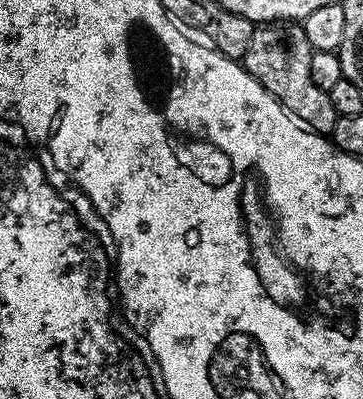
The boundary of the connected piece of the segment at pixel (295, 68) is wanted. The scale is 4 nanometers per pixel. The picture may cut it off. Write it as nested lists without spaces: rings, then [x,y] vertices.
[[[272,21],[255,28],[252,43],[242,56],[241,64],[274,96],[291,117],[297,119],[312,133],[333,134],[339,116],[332,107],[330,94],[316,87],[312,79],[312,55],[315,49],[304,35],[304,27],[296,21]]]

